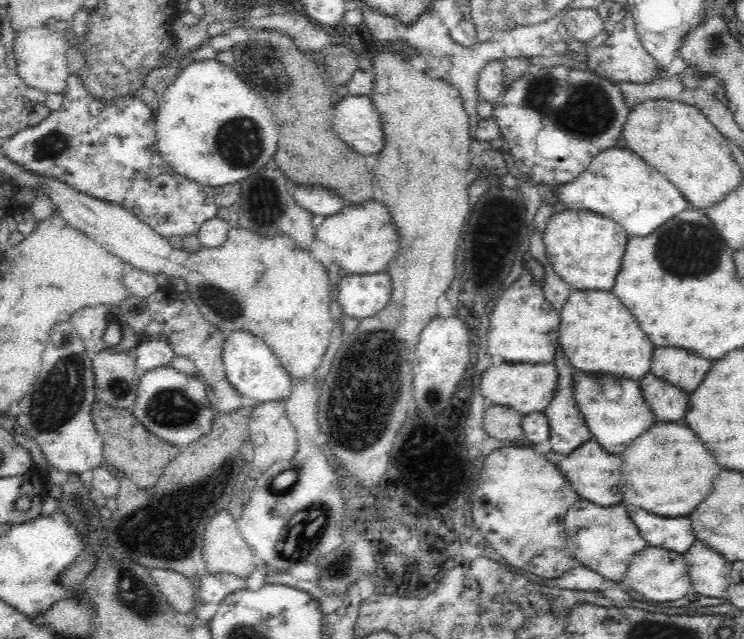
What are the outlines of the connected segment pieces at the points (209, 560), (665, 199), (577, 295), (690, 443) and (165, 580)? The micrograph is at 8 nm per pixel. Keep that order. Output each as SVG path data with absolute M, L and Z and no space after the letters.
M226 510L210 519L202 544L202 558L210 575L230 573L248 578L258 565L252 548L244 542L237 521Z
M624 144L597 154L588 170L576 180L560 184L562 186L552 188L552 193L566 204L568 210L590 211L612 218L628 232L628 236L644 238L688 208L682 193Z
M573 290L561 309L559 340L570 366L586 375L614 375L640 382L650 370L654 346L613 291Z
M658 422L622 454L624 502L642 506L658 516L688 516L712 492L718 472L716 460L690 428Z
M154 569L149 573L179 616L194 610L196 590L191 578L170 569Z

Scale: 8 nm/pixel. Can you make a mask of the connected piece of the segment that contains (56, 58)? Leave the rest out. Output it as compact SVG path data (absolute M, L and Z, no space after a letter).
M52 23L19 31L13 44L16 73L28 87L32 86L50 94L64 94L64 90L67 90L67 78L70 76L66 52L72 45L73 42L66 40L64 34L56 31Z

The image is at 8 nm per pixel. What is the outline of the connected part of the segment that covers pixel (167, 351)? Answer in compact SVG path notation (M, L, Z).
M141 337L136 350L135 373L141 377L155 368L170 367L175 357L176 353L167 340L147 341Z

